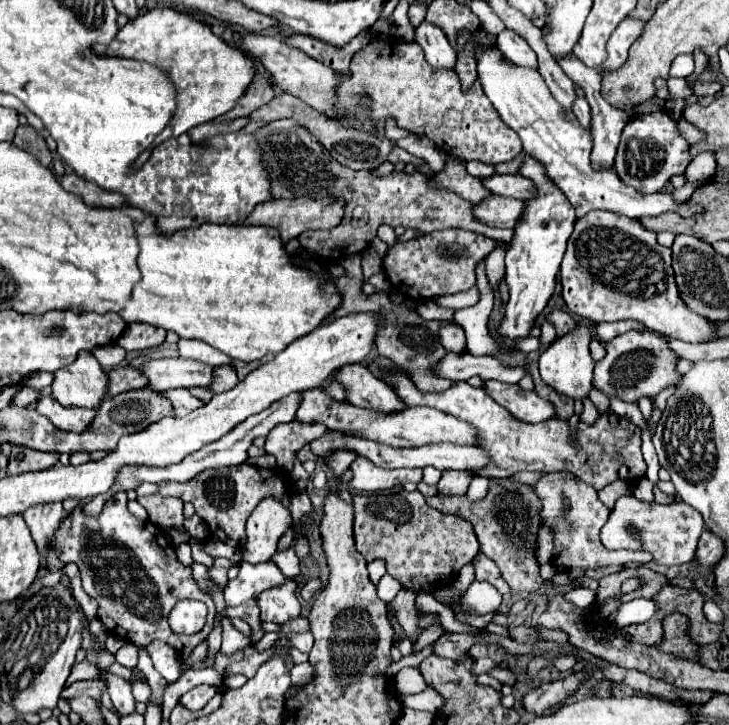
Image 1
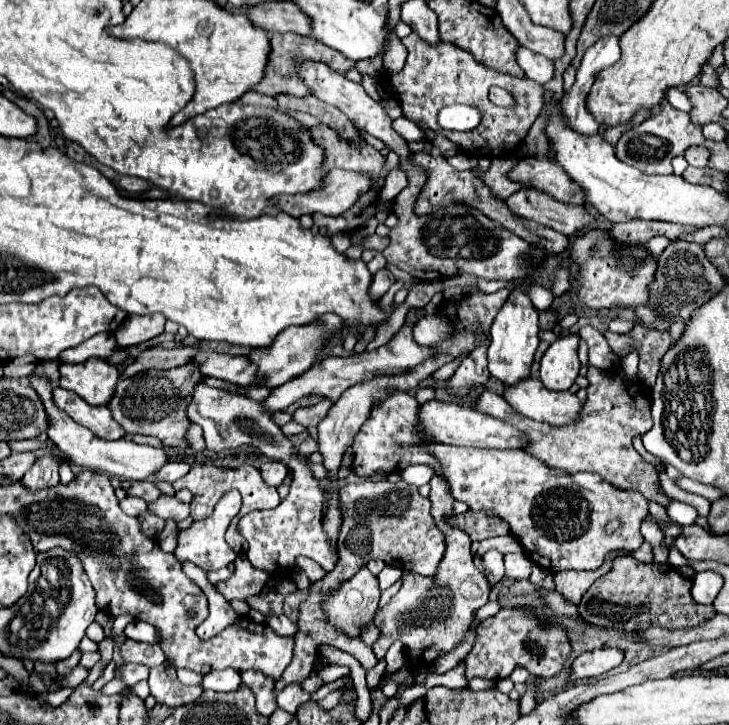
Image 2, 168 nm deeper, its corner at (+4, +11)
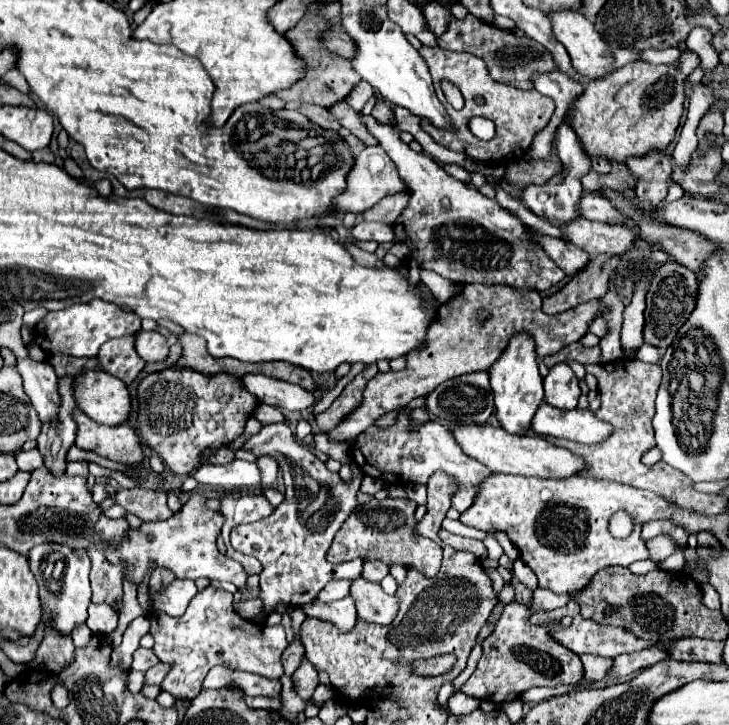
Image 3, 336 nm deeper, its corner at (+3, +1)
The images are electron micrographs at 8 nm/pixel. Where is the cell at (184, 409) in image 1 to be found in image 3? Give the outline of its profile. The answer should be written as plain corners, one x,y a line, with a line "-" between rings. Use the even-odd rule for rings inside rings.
269,424
263,426
259,434
255,434
249,442
245,442
243,450
251,450
255,456
263,456
269,454
277,460
279,468
283,470
283,478
285,478
285,498
287,504
277,506
267,518
255,522
255,524
241,524
235,526
231,532
231,546
237,552
243,554
251,554
257,560
261,560
263,564
263,572
259,574
259,598
263,602
263,610
267,614
275,612
277,604
285,604
285,606
303,606
309,604
317,598
317,594
323,590
323,586
329,580
339,580
339,578
349,578
349,580
357,580
361,576
361,564
363,558
355,558
351,562
343,562
343,564
331,564
325,560
325,552
331,546
331,540
335,536
335,532
343,526
343,522
349,518
349,514
355,512
357,508
357,492
363,480
363,474
359,474
357,478
351,478
349,482
341,480
339,474
329,472
327,466
307,448
303,448
297,438
293,436
293,432
287,428
287,424

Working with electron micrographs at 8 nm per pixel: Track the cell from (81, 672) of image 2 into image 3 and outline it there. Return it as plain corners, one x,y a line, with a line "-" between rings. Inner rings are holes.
57,684
53,690
55,690
55,692
51,694
51,698
53,698
53,704
55,704
57,708
63,708
63,706
67,706
67,704
69,704
69,694
67,694
67,690
63,688
63,684

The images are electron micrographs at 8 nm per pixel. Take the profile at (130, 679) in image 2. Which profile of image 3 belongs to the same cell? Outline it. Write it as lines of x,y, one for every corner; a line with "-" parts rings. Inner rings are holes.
157,664
155,668
151,668
151,670
147,670
147,674
145,674
145,684
161,684
163,682
163,678
165,678
165,674
169,674
169,670
171,670
171,666
167,666
167,664

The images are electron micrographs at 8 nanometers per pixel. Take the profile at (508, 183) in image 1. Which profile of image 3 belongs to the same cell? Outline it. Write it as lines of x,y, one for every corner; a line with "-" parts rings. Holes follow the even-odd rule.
585,194
581,198
581,214
587,220
597,220
597,222
607,222
607,224
625,224
627,218
613,208
613,204
603,198
601,194

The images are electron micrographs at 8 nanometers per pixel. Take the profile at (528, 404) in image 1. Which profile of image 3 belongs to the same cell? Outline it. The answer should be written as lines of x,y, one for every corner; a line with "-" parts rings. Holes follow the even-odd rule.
545,402
539,406
533,418
533,432
539,436
565,438
581,444
603,442
613,434
613,426
609,422
599,420
589,410
559,410
547,406

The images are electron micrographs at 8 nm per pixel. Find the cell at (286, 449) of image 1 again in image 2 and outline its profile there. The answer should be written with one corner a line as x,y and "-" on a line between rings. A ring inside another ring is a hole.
324,398
324,400
320,400
320,402
314,404
314,406
298,408
298,410
292,414
292,420
298,422
298,424
302,424
306,430
308,430
308,428
314,428
314,426
326,416
326,412
328,412
330,406
332,406
332,402

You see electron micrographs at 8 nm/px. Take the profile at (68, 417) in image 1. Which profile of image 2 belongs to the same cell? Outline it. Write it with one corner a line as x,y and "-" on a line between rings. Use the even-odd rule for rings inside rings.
60,386
54,388
54,404
58,404
58,408
62,408
74,422
92,430
98,438
118,440
120,436
124,436
124,430
114,422
106,406
94,408
86,404
86,400
82,400
78,394
68,392

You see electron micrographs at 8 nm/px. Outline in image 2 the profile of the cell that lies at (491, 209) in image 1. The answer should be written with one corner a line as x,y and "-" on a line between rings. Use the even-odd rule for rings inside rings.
522,188
514,192
514,196
508,196
504,204
514,214
526,220
544,224
566,236
576,236
582,230
592,228
592,222
594,222
594,216
586,208
562,204
554,200
552,196
542,194
538,190
530,190
530,188

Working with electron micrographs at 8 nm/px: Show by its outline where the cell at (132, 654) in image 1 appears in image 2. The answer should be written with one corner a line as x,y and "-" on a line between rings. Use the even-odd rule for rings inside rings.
126,638
120,646
120,656
125,663
146,664
148,668
164,664
166,660
158,644
144,644
130,638

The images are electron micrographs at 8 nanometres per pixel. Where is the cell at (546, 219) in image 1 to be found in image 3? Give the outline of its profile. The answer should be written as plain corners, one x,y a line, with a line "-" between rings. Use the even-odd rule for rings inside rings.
517,334
511,338
507,350
501,354
491,370
491,388
495,394
495,416
501,422
501,428
505,428
509,434
525,436
531,430
531,418
535,416
535,410
543,402
543,378
537,370
537,354
535,344
527,334

